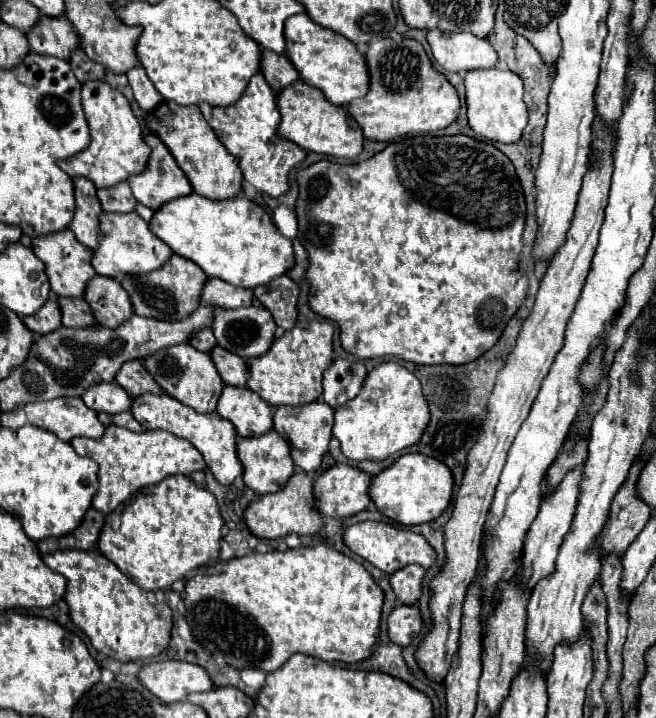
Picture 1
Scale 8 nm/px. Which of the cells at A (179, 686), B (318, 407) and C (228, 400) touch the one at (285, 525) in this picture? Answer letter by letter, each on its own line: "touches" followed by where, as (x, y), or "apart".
A: apart
B: touches (302, 470)
C: apart

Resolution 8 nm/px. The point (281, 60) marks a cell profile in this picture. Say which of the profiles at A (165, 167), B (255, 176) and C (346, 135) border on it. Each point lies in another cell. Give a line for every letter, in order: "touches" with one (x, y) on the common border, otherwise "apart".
A: apart
B: touches (268, 82)
C: touches (288, 85)

